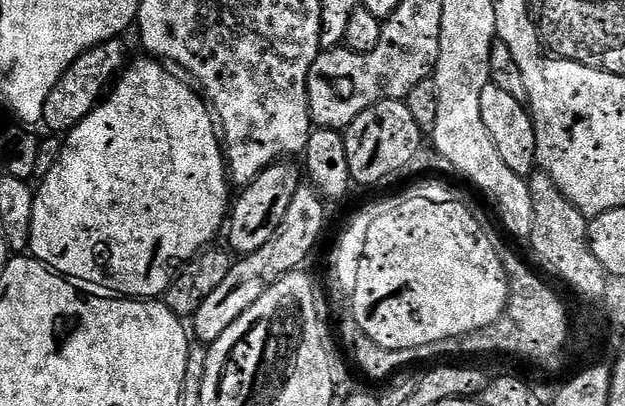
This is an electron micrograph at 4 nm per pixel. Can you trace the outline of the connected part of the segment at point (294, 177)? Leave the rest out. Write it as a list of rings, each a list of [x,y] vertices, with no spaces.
[[[272,163],[248,184],[242,186],[239,198],[234,198],[229,209],[229,224],[225,229],[225,237],[231,240],[236,254],[246,255],[265,247],[269,239],[277,231],[281,219],[285,219],[285,211],[289,211],[289,203],[293,203],[293,195],[301,187],[301,173],[291,165]]]

